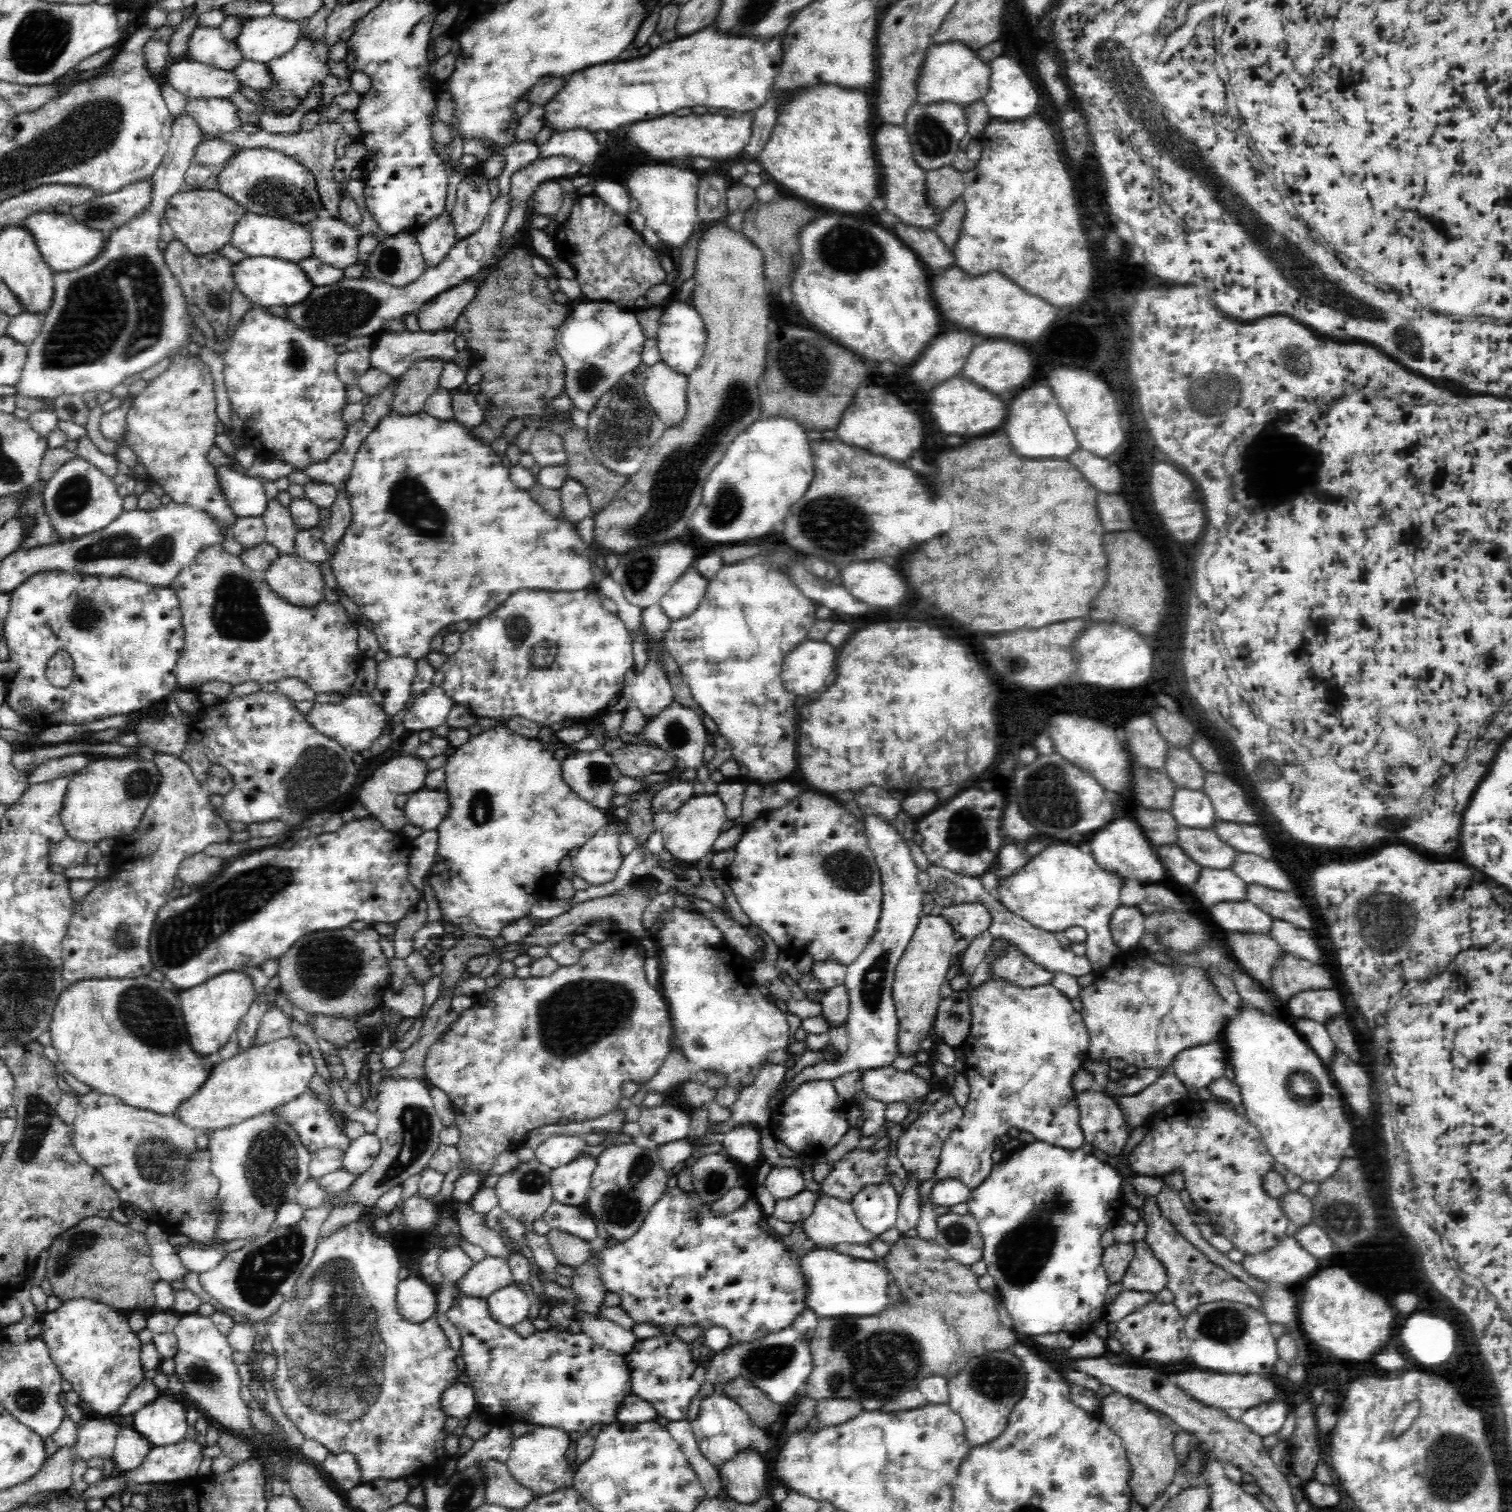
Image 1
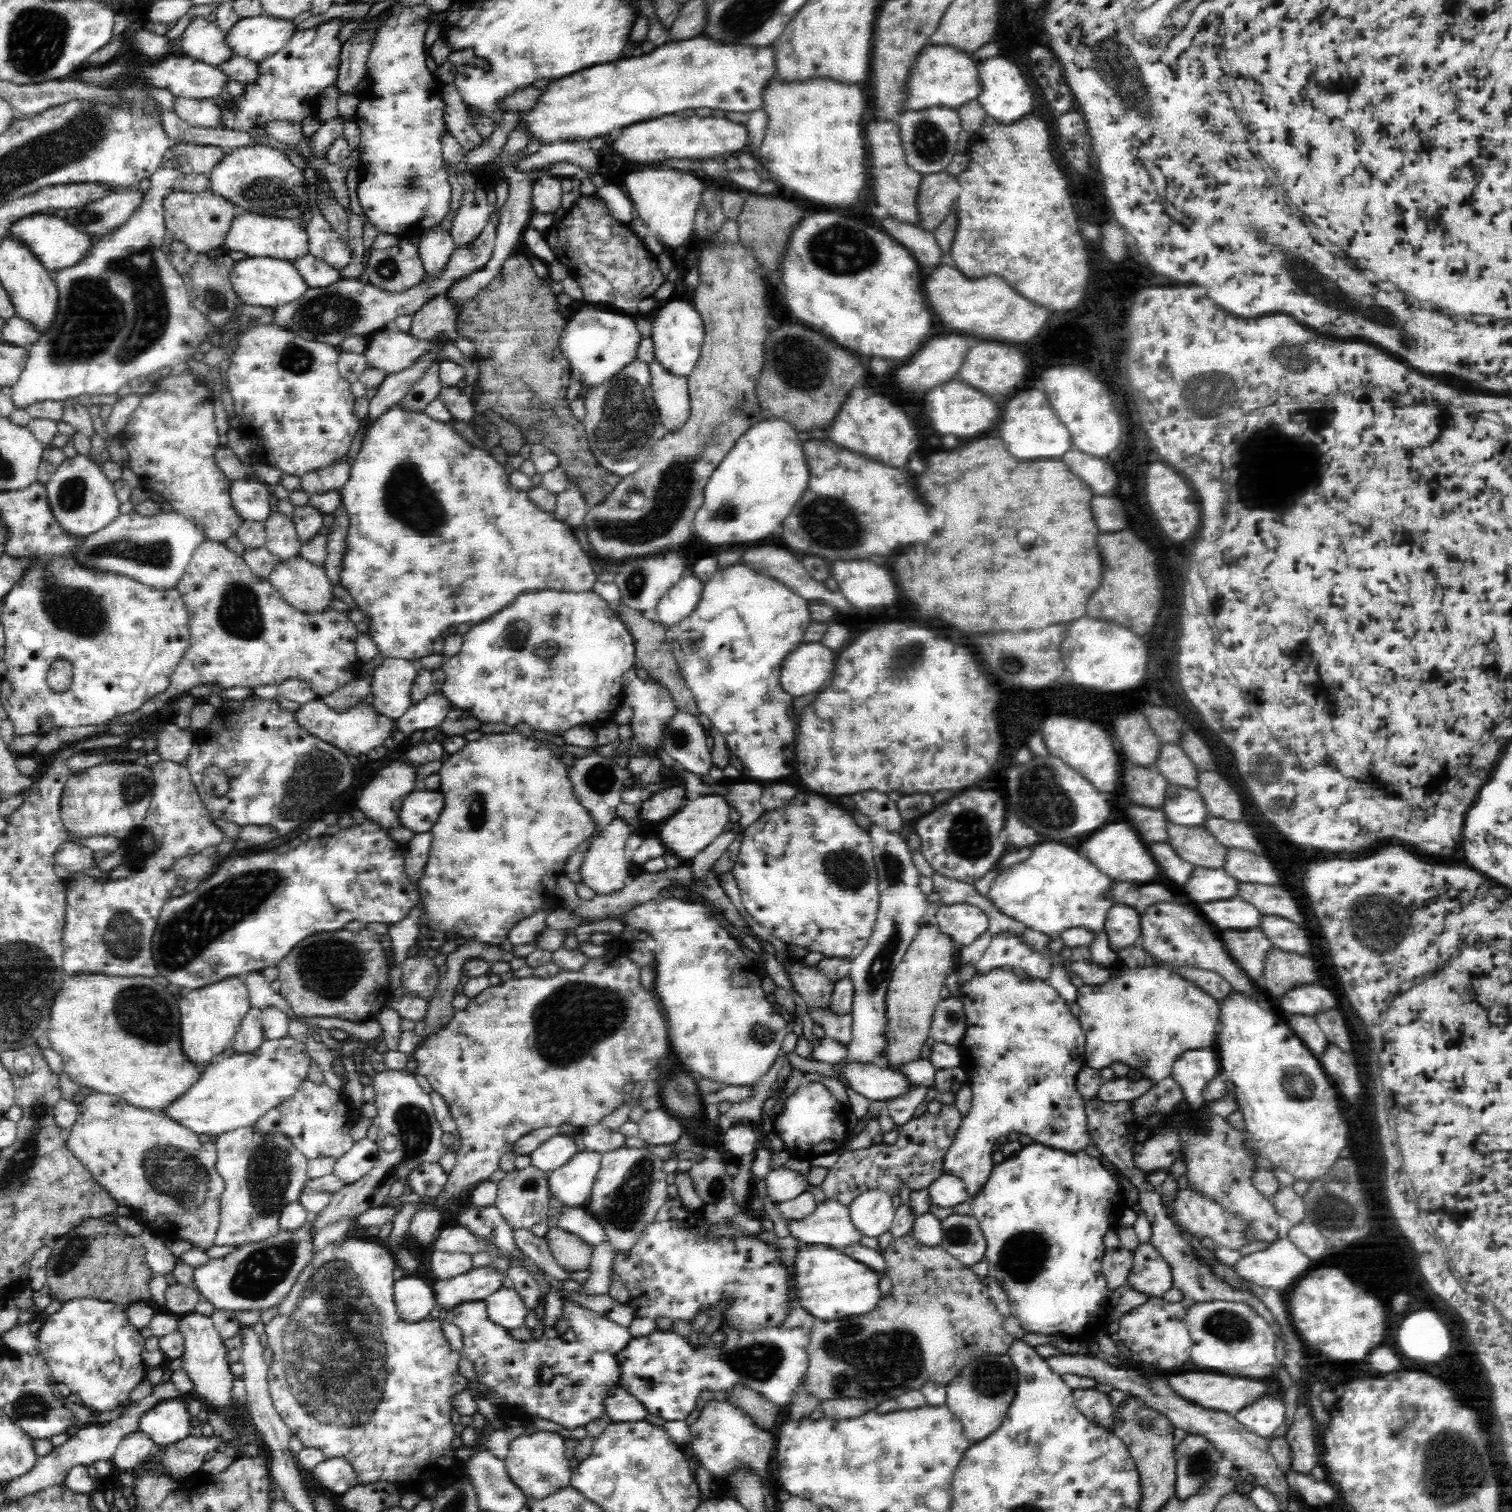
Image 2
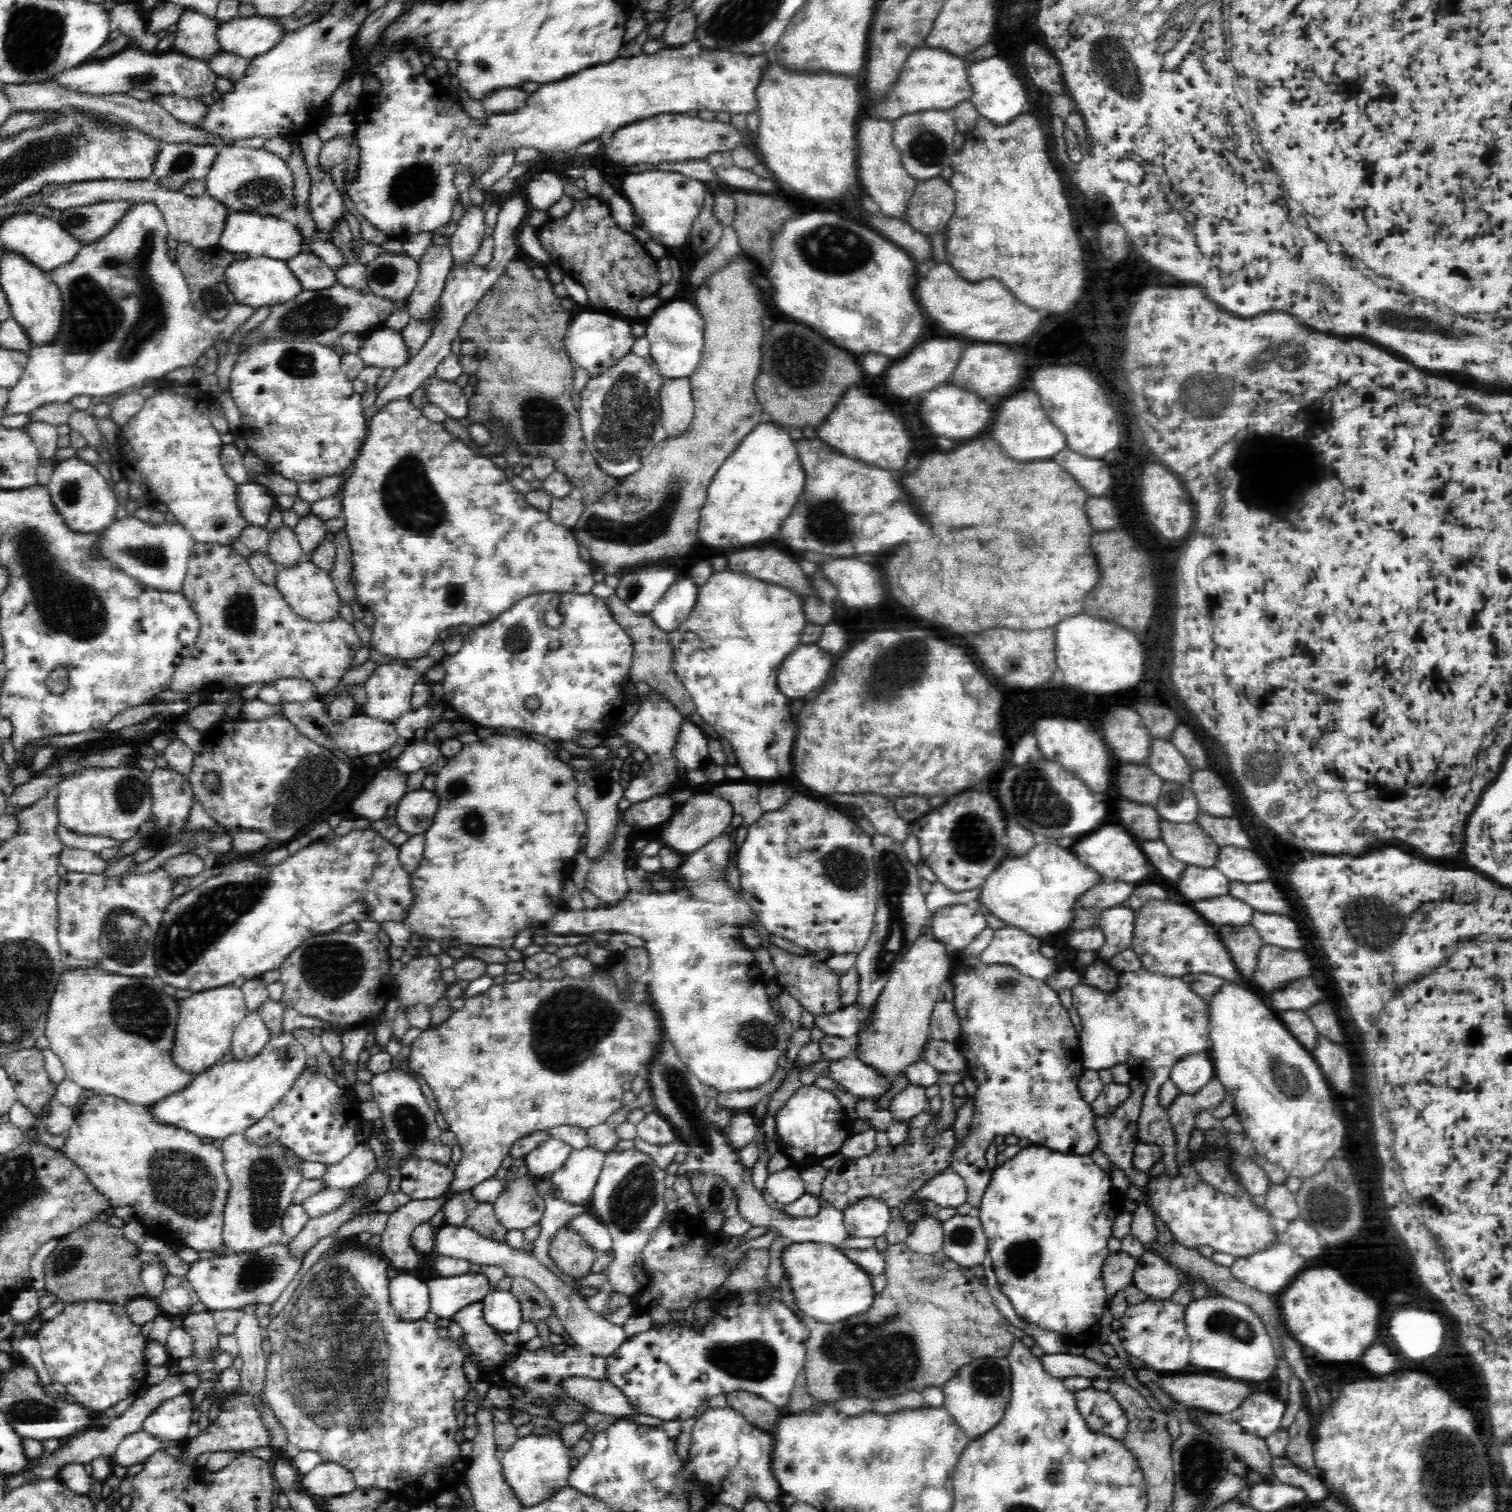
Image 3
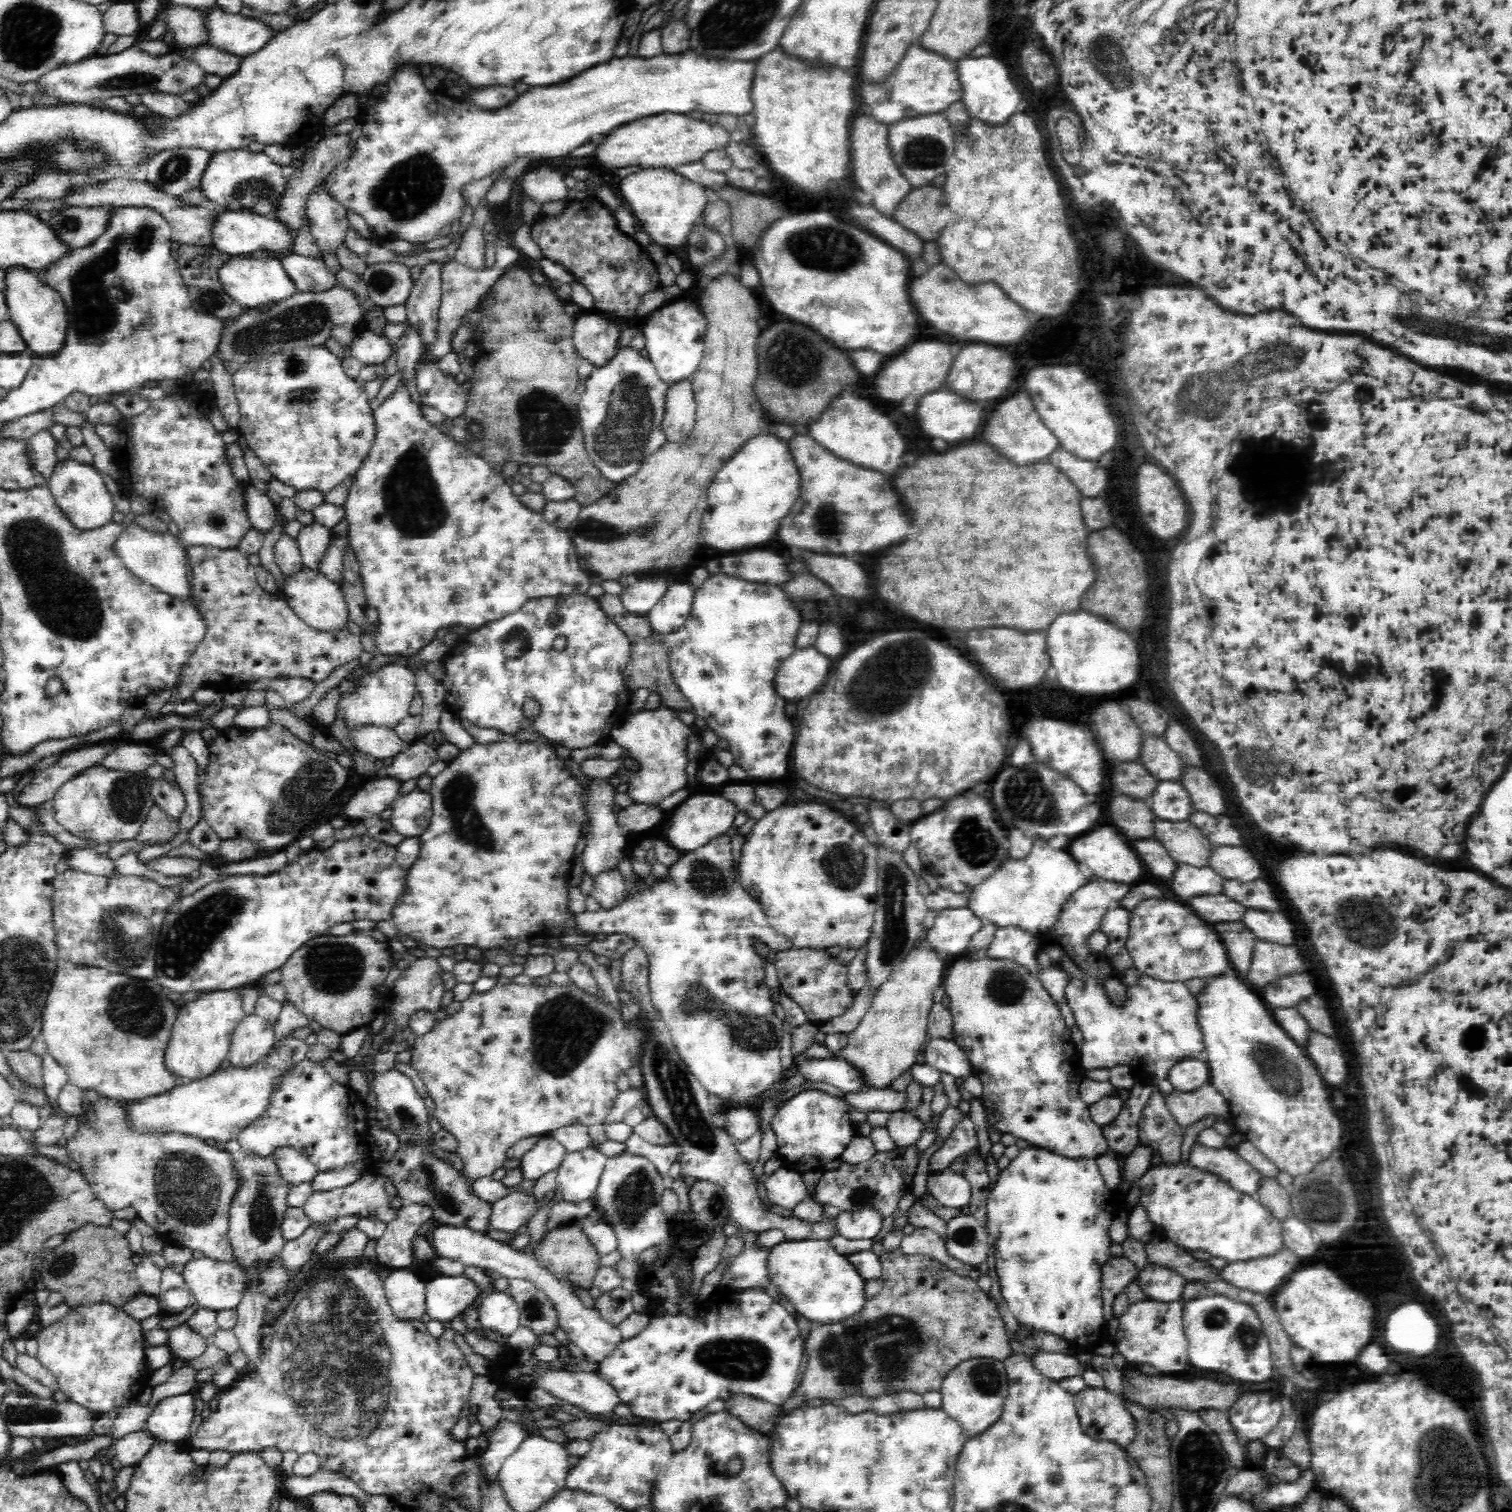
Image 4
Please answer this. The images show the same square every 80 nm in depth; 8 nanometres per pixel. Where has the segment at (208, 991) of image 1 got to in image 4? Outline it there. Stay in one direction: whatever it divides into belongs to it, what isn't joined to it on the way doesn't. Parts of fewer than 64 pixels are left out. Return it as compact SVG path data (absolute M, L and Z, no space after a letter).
M234 990L206 993L198 1000L182 1003L164 1052L164 1066L180 1082L196 1081L214 1074L227 1061L233 1032L244 1019L241 994Z

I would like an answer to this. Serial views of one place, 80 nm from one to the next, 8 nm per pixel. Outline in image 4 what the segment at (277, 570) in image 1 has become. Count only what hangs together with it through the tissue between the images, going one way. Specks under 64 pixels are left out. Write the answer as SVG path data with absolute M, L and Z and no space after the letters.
M303 567L296 574L285 576L285 600L289 607L300 617L300 620L317 631L341 631L348 629L349 608L347 607L341 588L326 578L320 570L308 570Z

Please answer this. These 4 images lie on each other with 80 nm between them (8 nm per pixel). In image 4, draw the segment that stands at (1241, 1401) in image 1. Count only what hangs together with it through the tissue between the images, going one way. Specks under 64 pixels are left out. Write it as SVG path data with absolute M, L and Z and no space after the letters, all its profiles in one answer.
M1137 1368L1123 1370L1122 1374L1123 1395L1127 1403L1138 1403L1152 1412L1160 1409L1180 1409L1197 1412L1200 1408L1216 1408L1216 1410L1230 1410L1232 1404L1239 1398L1238 1388L1234 1384L1218 1384L1218 1381L1208 1379L1180 1379L1166 1378L1160 1375L1146 1375Z

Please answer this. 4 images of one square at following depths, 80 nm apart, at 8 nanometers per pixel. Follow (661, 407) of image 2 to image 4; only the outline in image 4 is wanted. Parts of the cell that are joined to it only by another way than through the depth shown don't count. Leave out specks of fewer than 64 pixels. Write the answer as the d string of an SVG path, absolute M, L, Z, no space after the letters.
M689 379L669 386L665 395L665 415L662 427L667 442L682 443L696 426L696 404Z

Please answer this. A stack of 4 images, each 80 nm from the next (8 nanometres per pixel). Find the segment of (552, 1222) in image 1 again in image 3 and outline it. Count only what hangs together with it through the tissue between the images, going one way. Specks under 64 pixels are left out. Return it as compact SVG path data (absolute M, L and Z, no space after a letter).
M591 1212L575 1216L568 1224L574 1229L595 1252L604 1253L613 1247L613 1240L608 1227L602 1224Z

